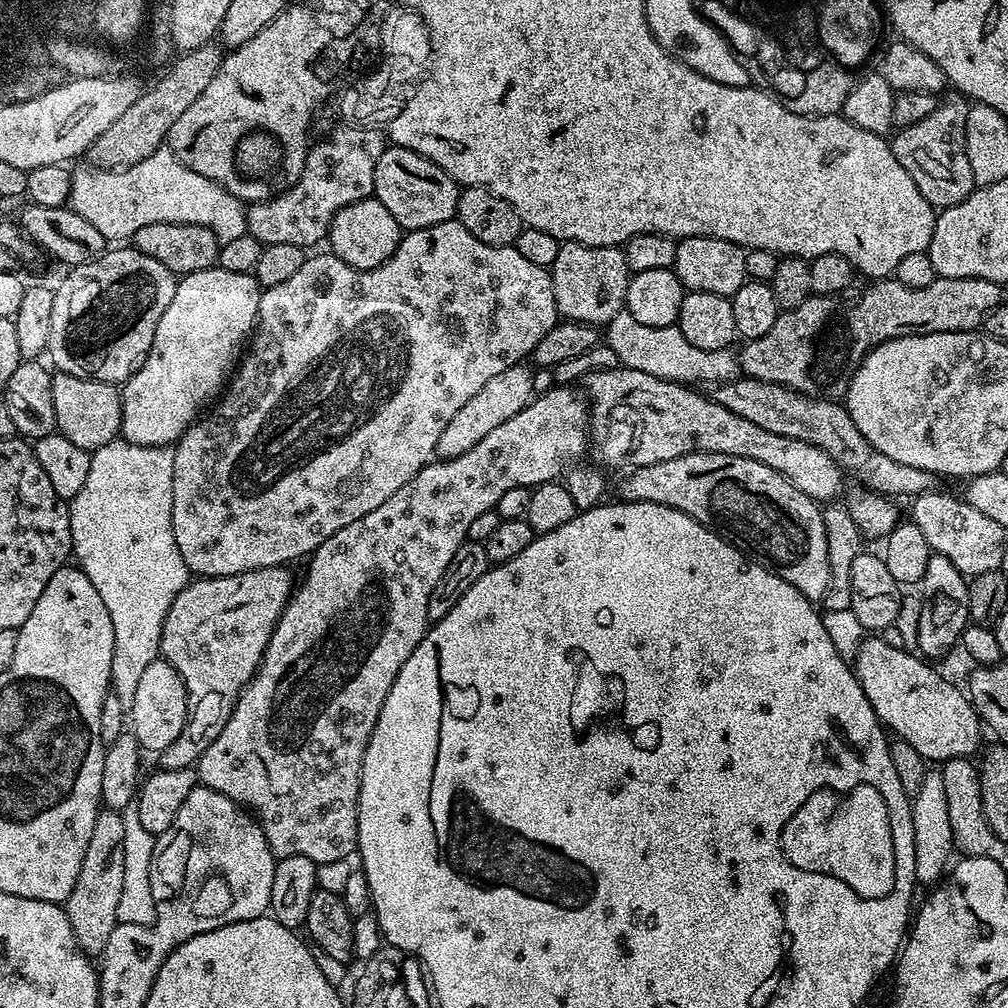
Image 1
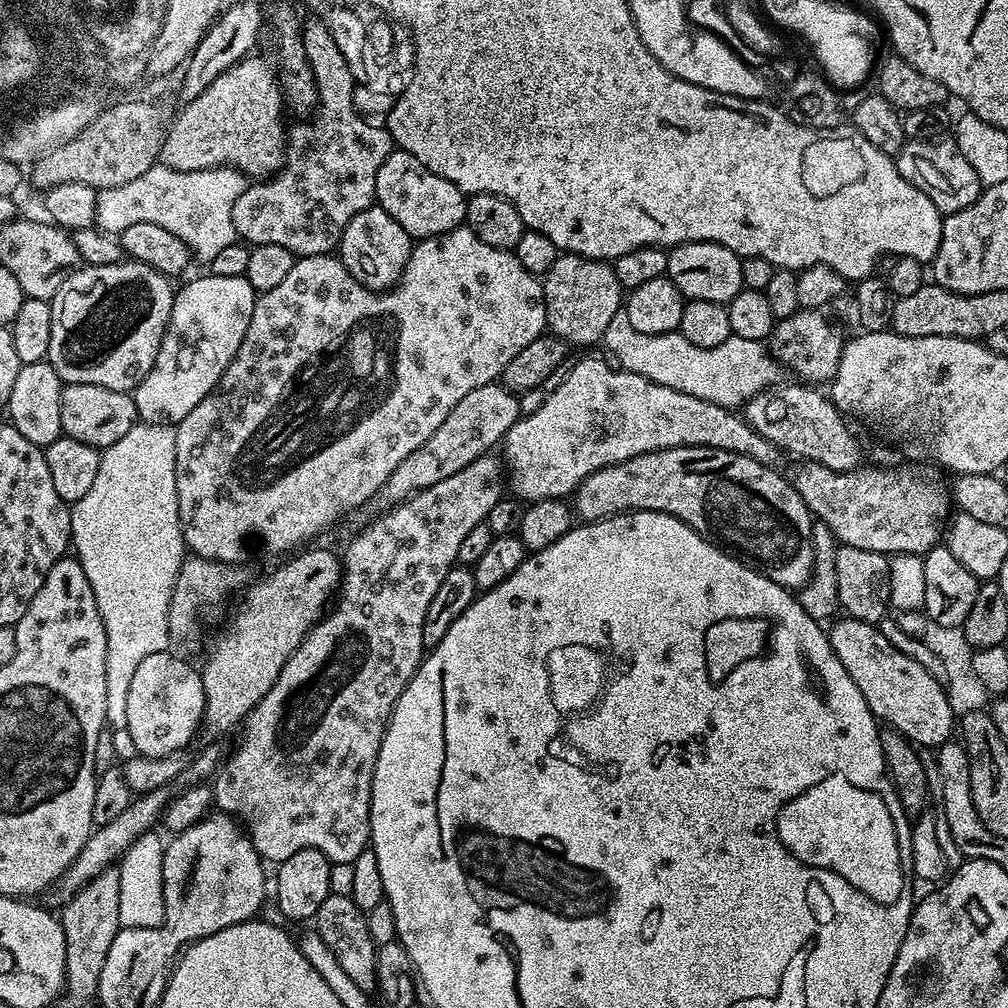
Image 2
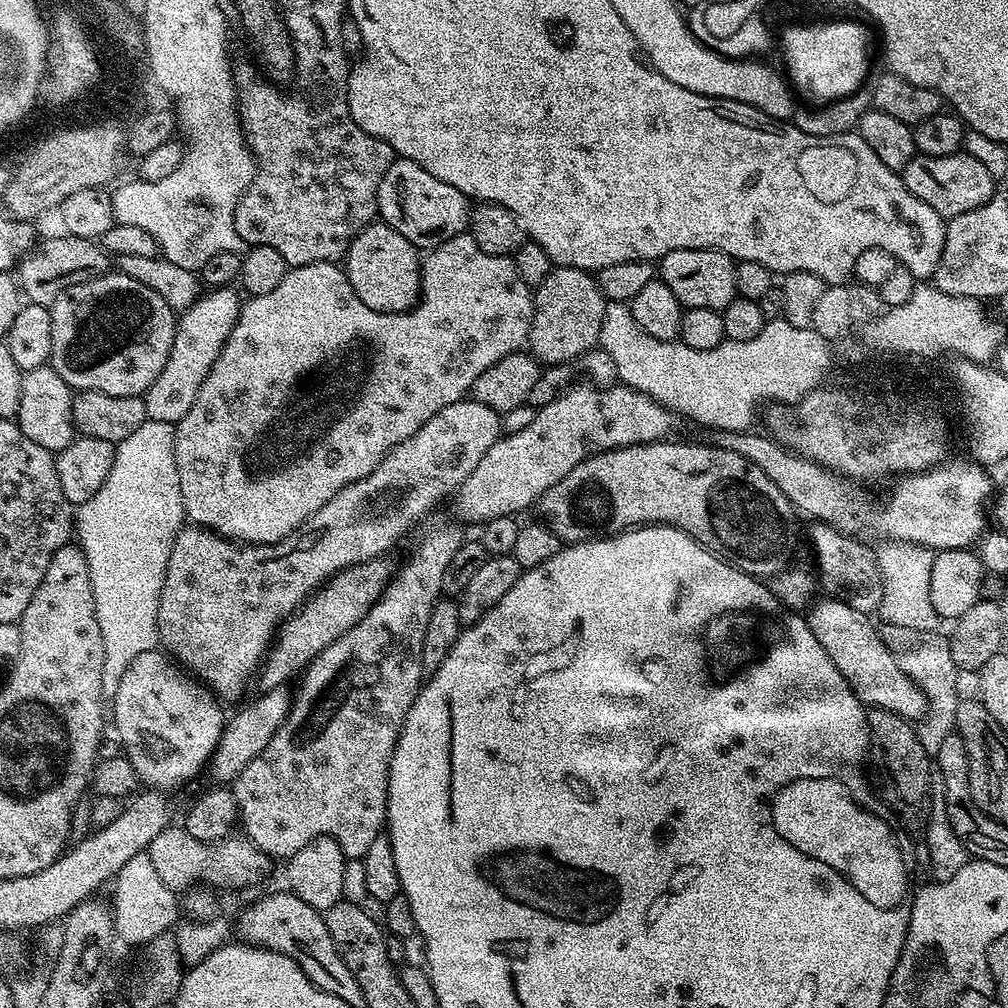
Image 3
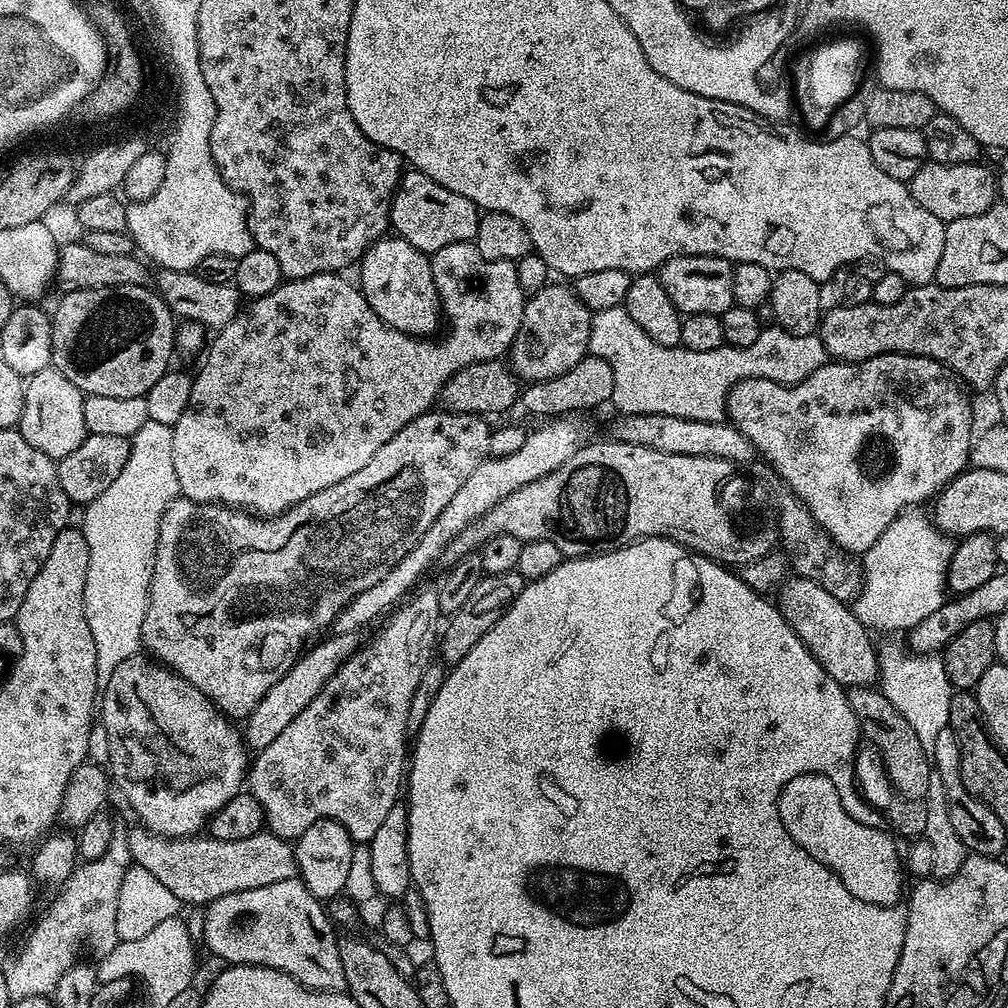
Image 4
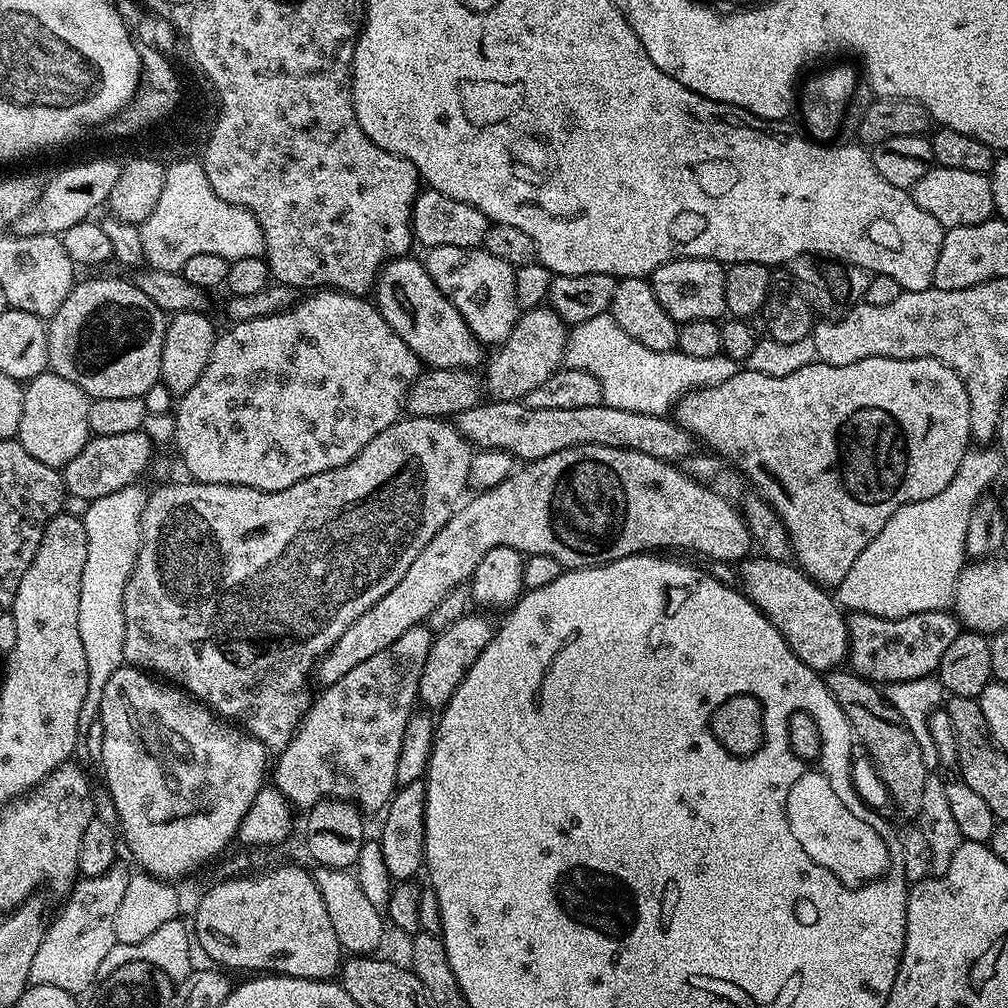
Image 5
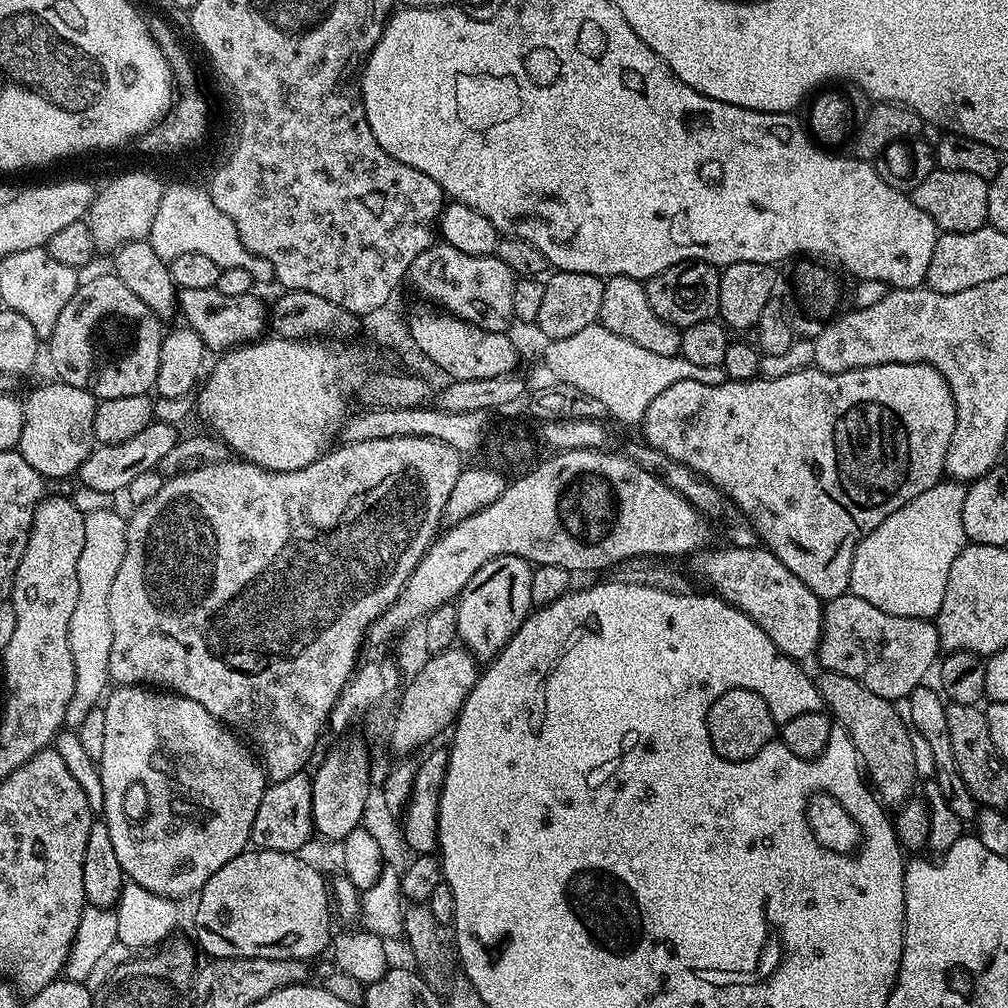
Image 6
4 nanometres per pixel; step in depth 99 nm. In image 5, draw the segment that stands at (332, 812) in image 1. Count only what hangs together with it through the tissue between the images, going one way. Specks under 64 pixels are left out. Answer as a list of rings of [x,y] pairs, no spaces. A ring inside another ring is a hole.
[[[424,624],[414,625],[406,630],[406,634],[402,634],[402,638],[398,638],[398,642],[394,642],[394,646],[386,646],[386,650],[382,650],[382,654],[374,654],[374,658],[366,658],[366,662],[354,666],[354,670],[338,678],[338,682],[327,685],[324,693],[311,701],[294,738],[275,757],[270,772],[271,783],[293,809],[307,810],[329,798],[347,800],[365,813],[379,813],[387,809],[388,801],[398,787],[398,750],[402,750],[402,733],[406,731],[406,722],[418,704],[420,679],[430,654],[433,635],[432,629]]]

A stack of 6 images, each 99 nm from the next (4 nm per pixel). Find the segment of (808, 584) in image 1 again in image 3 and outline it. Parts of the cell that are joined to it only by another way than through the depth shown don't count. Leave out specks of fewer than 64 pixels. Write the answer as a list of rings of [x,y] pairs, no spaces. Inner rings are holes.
[[[669,438],[667,440],[658,440],[654,444],[631,444],[625,448],[599,452],[582,462],[578,462],[578,466],[574,466],[574,470],[570,470],[570,474],[566,474],[566,478],[562,478],[562,482],[550,486],[550,490],[542,493],[538,501],[539,508],[539,519],[547,524],[548,529],[565,545],[577,544],[583,540],[598,540],[606,536],[619,536],[622,532],[650,524],[665,524],[671,528],[682,530],[687,536],[699,542],[703,548],[708,548],[714,555],[725,560],[727,564],[732,564],[735,568],[740,568],[748,575],[757,578],[770,578],[774,574],[781,572],[783,568],[787,568],[793,559],[794,553],[797,551],[795,548],[798,513],[792,507],[790,498],[786,498],[786,494],[782,494],[782,490],[778,490],[778,486],[774,486],[774,482],[770,482],[770,478],[766,478],[766,474],[762,474],[762,470],[758,470],[758,466],[754,466],[754,462],[746,462],[746,458],[742,458],[725,448],[718,448],[711,442],[705,442],[705,444],[679,444],[676,438]]]

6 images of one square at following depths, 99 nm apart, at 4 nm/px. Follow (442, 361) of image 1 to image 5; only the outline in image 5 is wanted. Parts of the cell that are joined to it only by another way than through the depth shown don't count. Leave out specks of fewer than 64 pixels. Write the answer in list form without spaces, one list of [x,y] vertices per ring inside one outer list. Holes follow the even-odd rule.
[[[438,246],[429,249],[426,255],[428,256],[424,258],[424,265],[434,278],[435,285],[446,294],[446,298],[450,298],[458,314],[463,315],[481,344],[485,346],[503,344],[516,325],[518,315],[514,294],[516,269],[502,262],[502,258],[485,252],[483,247]],[[346,293],[346,300],[352,302],[352,316],[336,318],[336,326],[330,332],[322,330],[316,338],[316,300],[310,294],[305,295],[306,320],[272,320],[269,316],[251,318],[249,321],[238,321],[231,325],[229,332],[221,331],[216,337],[216,344],[210,354],[206,368],[194,386],[187,390],[184,396],[179,397],[174,408],[176,429],[172,431],[171,439],[176,440],[176,448],[180,451],[180,460],[189,472],[191,479],[197,484],[237,484],[250,486],[254,490],[263,492],[277,492],[294,486],[302,478],[310,478],[314,474],[322,474],[326,470],[334,470],[338,466],[346,466],[355,456],[364,449],[369,442],[378,436],[382,430],[392,425],[401,417],[404,400],[408,396],[409,388],[422,371],[422,365],[417,356],[409,349],[398,334],[394,334],[389,324],[375,308],[375,305],[365,297]],[[316,342],[316,356],[308,356],[308,348],[312,350]]]

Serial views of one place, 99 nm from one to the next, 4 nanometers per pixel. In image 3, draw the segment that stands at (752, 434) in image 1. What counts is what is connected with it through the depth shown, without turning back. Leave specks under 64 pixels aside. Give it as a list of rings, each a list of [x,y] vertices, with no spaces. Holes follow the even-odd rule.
[[[591,382],[573,383],[564,389],[559,396],[546,406],[536,409],[534,422],[518,434],[504,434],[490,450],[474,470],[470,470],[470,478],[466,478],[454,493],[456,500],[456,512],[468,524],[483,525],[490,518],[502,518],[503,516],[516,516],[523,508],[528,508],[537,503],[540,495],[550,486],[562,482],[578,462],[590,458],[599,452],[609,452],[615,448],[625,448],[631,444],[654,444],[658,440],[667,440],[678,423],[675,412],[671,412],[666,406],[662,406],[654,398],[642,394],[638,390],[628,388],[622,383],[615,383],[611,388],[597,388]]]

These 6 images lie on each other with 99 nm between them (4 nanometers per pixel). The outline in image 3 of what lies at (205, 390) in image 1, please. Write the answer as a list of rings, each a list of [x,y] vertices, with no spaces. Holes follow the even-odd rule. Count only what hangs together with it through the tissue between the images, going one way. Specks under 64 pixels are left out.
[[[229,286],[205,291],[188,309],[179,313],[170,358],[166,358],[162,374],[158,374],[158,378],[154,378],[154,382],[144,391],[148,419],[177,424],[186,410],[194,406],[194,398],[198,398],[198,390],[202,390],[202,382],[206,382],[210,366],[214,366],[226,338],[230,338],[230,332],[234,330],[241,307],[241,293]]]

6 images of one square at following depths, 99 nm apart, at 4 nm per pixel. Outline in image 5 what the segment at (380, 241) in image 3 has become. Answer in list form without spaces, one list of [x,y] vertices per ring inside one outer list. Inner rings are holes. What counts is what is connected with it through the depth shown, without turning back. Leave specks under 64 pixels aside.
[[[411,255],[391,260],[376,277],[374,305],[394,334],[417,356],[421,365],[428,368],[479,369],[486,360],[486,348],[458,314],[458,310],[435,285],[425,265]]]

